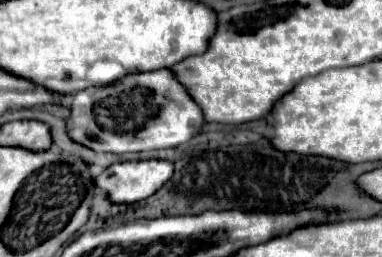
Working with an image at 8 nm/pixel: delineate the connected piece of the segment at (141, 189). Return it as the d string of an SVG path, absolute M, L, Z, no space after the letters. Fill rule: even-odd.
M134 160L108 166L96 184L108 192L108 198L118 204L146 200L160 190L174 174L174 164L168 160Z

